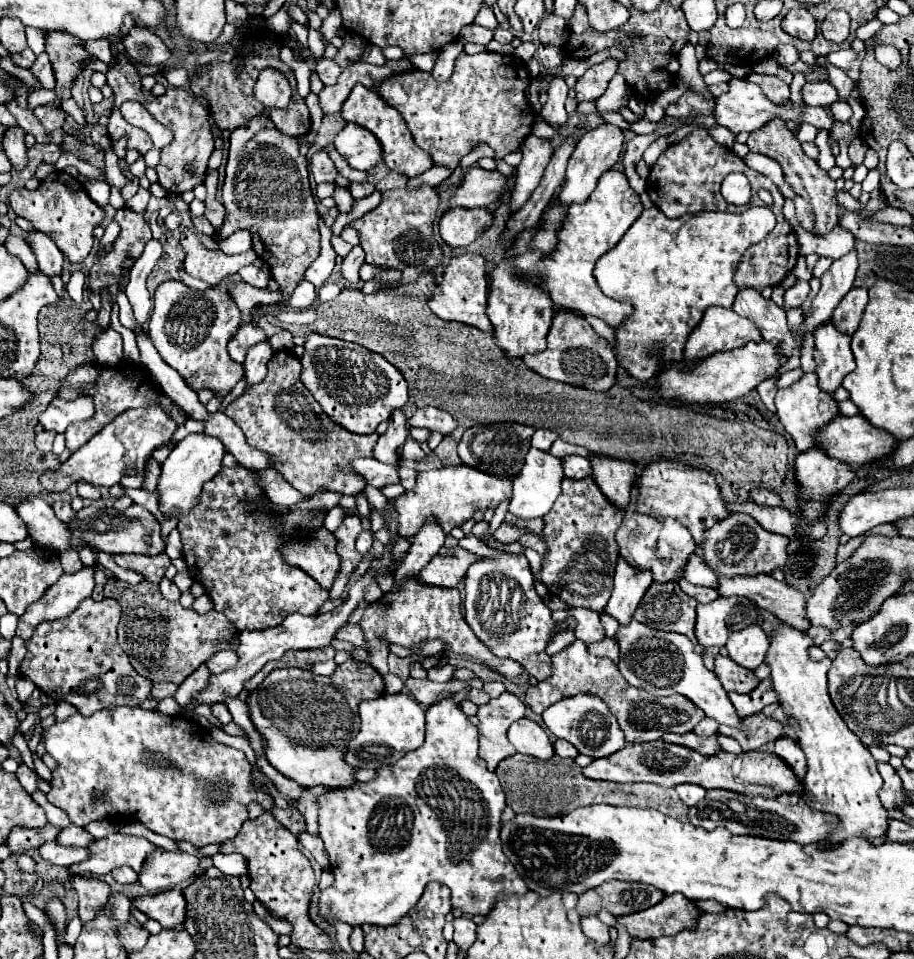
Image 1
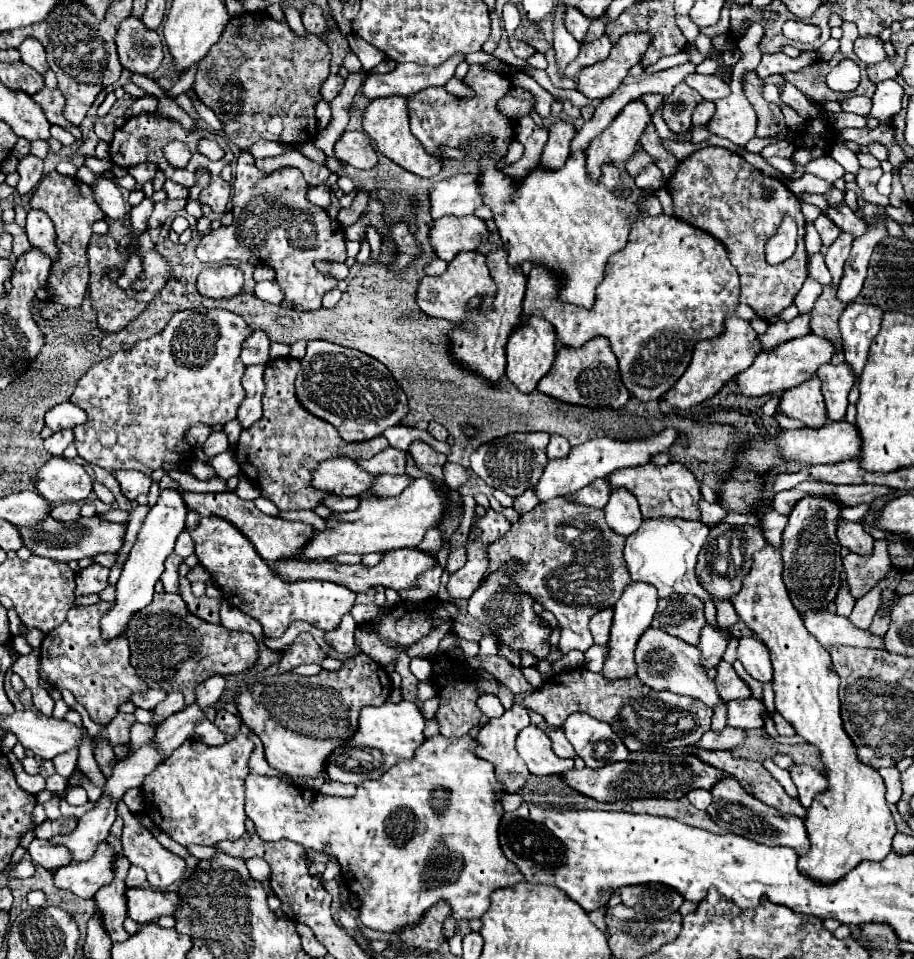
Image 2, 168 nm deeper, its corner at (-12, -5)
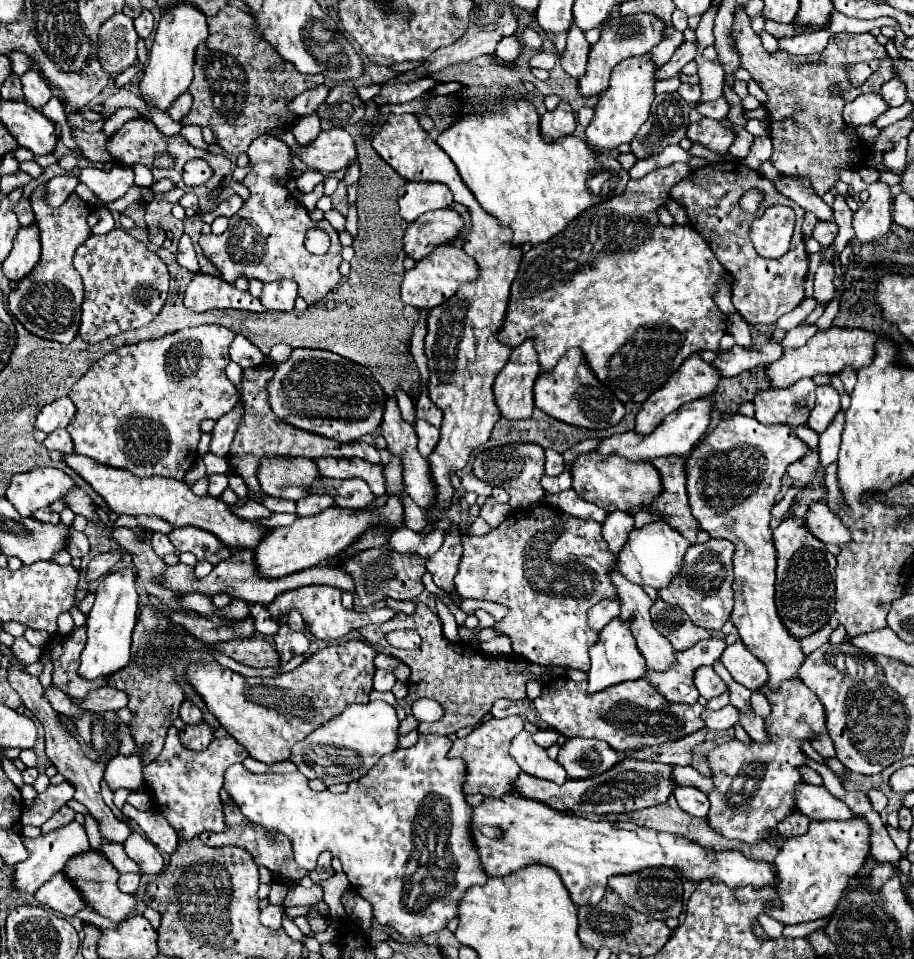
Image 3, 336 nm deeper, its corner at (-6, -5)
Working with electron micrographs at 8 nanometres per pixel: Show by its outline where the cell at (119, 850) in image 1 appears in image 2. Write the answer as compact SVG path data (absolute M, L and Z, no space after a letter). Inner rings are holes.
M103 842L91 860L59 868L59 872L53 874L55 886L73 892L79 898L93 898L101 886L107 886L111 882L111 860L113 852Z

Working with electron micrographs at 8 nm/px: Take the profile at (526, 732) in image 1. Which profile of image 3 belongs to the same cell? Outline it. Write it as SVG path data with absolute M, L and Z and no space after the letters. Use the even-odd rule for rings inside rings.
M527 730L519 732L513 738L509 752L515 758L515 762L521 766L521 770L529 776L547 778L557 784L563 784L567 778L565 768L561 768L561 764L557 764L557 760L551 760L547 756L547 750L541 748L539 744L535 744Z

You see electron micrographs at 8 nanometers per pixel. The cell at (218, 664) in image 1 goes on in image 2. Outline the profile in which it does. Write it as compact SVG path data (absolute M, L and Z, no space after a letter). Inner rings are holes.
M211 676L201 686L195 688L195 702L199 702L199 708L203 708L205 716L211 722L215 720L217 714L217 708L213 708L213 704L217 704L217 700L219 700L225 684L227 682L225 682L223 676Z

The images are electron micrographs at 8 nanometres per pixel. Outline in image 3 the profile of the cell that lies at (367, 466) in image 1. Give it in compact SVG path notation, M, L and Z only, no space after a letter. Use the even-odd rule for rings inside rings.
M267 458L259 470L259 482L267 496L295 502L309 496L309 488L319 478L315 460L307 458Z

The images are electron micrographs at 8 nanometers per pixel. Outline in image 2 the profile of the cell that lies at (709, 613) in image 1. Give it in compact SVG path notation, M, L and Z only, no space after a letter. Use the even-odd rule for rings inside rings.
M705 626L701 632L701 642L697 644L697 648L701 650L701 666L705 670L715 668L721 662L727 644L729 644L729 630Z

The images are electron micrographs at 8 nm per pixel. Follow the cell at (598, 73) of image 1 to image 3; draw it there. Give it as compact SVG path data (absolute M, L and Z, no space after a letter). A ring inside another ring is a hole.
M615 12L613 18L609 18L609 20L603 24L599 42L591 46L587 72L585 72L585 76L579 80L579 94L581 94L581 96L599 96L601 92L605 92L605 90L609 88L609 78L611 78L613 68L615 68L621 60L647 54L655 44L659 44L659 42L661 42L663 26L665 26L663 20L657 20L657 16L653 16L653 14L621 16L619 12Z

